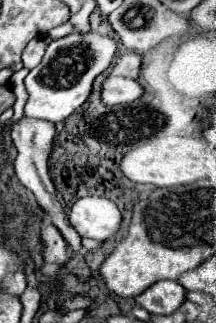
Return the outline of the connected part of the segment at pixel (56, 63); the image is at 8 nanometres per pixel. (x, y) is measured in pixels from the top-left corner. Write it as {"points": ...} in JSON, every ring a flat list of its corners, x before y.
{"points":[[72,32,60,40,52,40,44,52,42,62,36,68,32,68,24,80,28,92,24,116,48,120,54,124,66,120,78,106,86,102,94,78,112,64,114,54,116,54,116,42,96,32,90,34]]}

